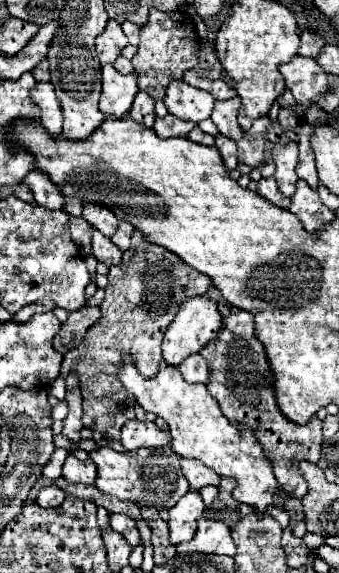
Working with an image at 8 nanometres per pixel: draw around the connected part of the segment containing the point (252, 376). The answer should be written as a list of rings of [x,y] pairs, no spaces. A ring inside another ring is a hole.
[[[232,308],[232,314],[222,322],[230,322],[232,326],[224,326],[218,338],[214,338],[200,354],[210,366],[210,382],[208,392],[216,398],[222,408],[222,414],[230,418],[232,424],[244,424],[252,430],[256,440],[262,444],[264,454],[268,454],[276,480],[284,486],[284,492],[302,498],[306,494],[306,482],[298,470],[302,460],[318,462],[322,450],[322,422],[314,416],[310,424],[300,426],[288,422],[276,410],[276,400],[272,394],[272,372],[264,354],[264,346],[258,338],[254,338],[254,318],[246,310]]]

